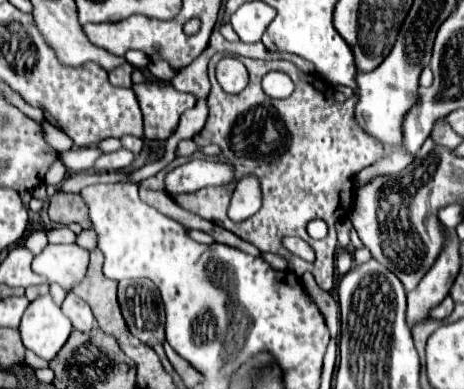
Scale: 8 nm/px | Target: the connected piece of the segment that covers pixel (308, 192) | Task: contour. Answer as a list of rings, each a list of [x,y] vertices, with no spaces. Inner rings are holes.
[[[217,53],[209,61],[209,81],[211,81],[211,93],[207,97],[209,117],[201,133],[195,135],[195,143],[219,145],[223,149],[221,159],[233,165],[237,179],[241,179],[247,173],[255,175],[263,185],[263,207],[251,219],[233,223],[227,217],[227,207],[231,201],[231,183],[201,189],[187,197],[177,197],[175,201],[183,209],[197,213],[203,219],[233,231],[237,237],[245,241],[251,241],[261,253],[275,253],[275,255],[285,257],[289,265],[287,269],[295,273],[297,277],[303,271],[311,271],[317,285],[325,291],[331,291],[335,285],[335,252],[337,249],[335,221],[351,213],[354,189],[351,177],[355,177],[361,169],[377,163],[385,155],[385,149],[379,141],[375,141],[359,125],[355,117],[355,105],[359,101],[357,95],[341,103],[343,109],[339,111],[335,109],[335,103],[339,101],[335,101],[333,85],[329,85],[321,77],[305,75],[289,61],[255,61],[255,59],[245,59],[245,57],[239,57],[239,59],[245,63],[249,71],[249,85],[239,95],[227,95],[215,79],[215,65],[223,57],[225,53]],[[271,69],[287,71],[287,75],[293,79],[295,91],[291,97],[271,99],[265,95],[261,87],[261,79]],[[311,95],[323,95],[323,97],[317,103],[313,103]],[[291,113],[301,113],[299,121]],[[341,193],[349,195],[349,203],[345,205],[345,209],[341,205],[345,203],[341,201]],[[311,219],[325,219],[325,223],[329,225],[327,239],[315,241],[307,235],[307,223]],[[285,235],[303,237],[315,249],[315,255],[317,255],[315,263],[309,265],[303,259],[291,255],[287,249],[283,249],[281,239]]]

